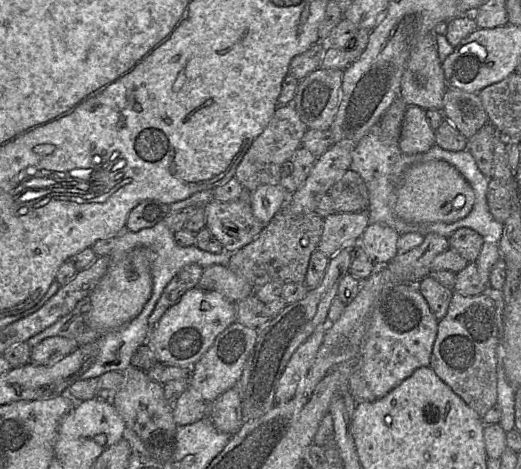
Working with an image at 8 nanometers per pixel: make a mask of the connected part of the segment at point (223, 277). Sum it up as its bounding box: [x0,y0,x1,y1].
[197,264,255,302]

